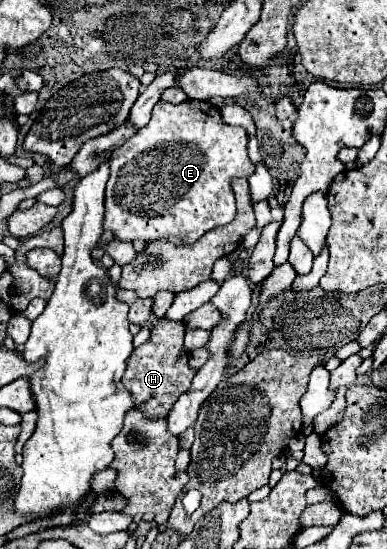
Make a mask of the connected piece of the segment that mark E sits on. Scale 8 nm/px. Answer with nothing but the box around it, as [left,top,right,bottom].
[103,100,255,246]

